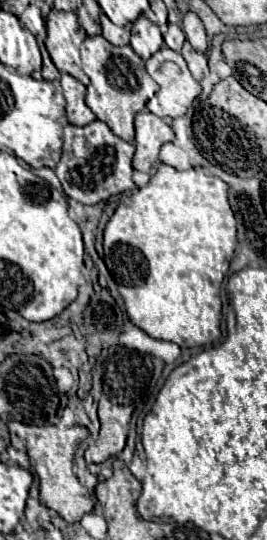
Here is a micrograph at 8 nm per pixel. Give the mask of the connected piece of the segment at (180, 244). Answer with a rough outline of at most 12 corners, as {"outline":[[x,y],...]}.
{"outline":[[159,160],[104,229],[130,321],[220,339],[228,185]]}

